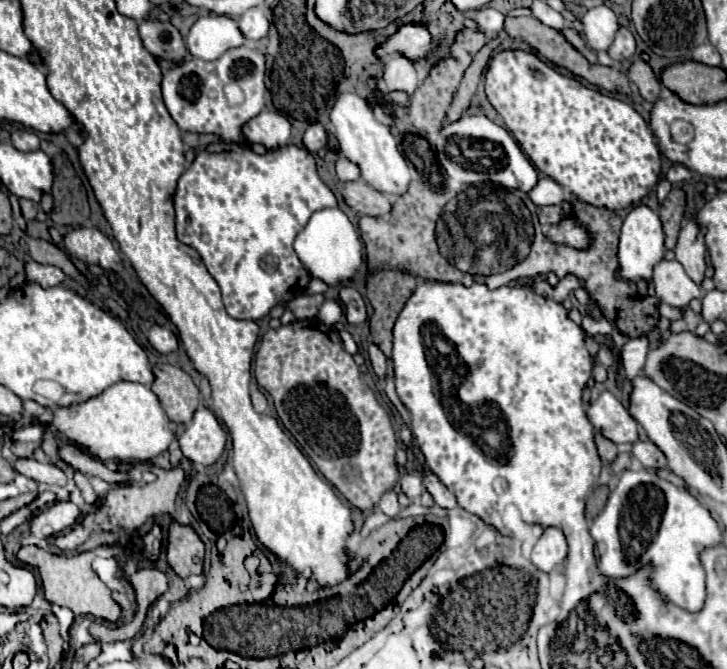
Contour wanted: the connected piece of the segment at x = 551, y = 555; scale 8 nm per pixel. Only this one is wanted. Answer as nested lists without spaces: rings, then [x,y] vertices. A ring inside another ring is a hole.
[[[546,528],[542,538],[532,550],[532,564],[546,574],[552,574],[552,570],[562,574],[566,556],[568,556],[568,542],[564,532],[558,528]]]

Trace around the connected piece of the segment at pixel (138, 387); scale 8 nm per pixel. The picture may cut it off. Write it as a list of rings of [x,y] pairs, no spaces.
[[[118,382],[88,402],[54,410],[54,426],[58,432],[102,462],[148,462],[166,452],[174,438],[168,422],[156,394],[138,382]]]

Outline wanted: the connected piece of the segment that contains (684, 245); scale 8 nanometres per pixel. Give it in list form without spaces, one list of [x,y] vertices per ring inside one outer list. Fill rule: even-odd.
[[[688,218],[682,228],[680,228],[680,236],[678,236],[678,244],[674,248],[676,252],[676,260],[684,266],[684,270],[688,272],[688,276],[700,284],[704,278],[704,268],[706,268],[706,242],[704,242],[704,234],[702,228],[698,228],[696,218]]]

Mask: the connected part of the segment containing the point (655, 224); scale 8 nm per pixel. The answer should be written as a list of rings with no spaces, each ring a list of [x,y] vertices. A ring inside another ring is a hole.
[[[634,206],[622,224],[620,234],[620,250],[618,250],[618,262],[620,262],[620,276],[626,280],[638,280],[652,276],[654,264],[658,264],[664,258],[664,230],[660,216],[650,206]]]

